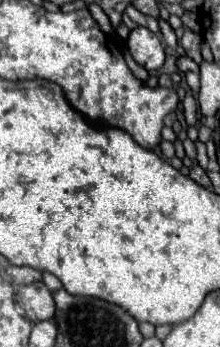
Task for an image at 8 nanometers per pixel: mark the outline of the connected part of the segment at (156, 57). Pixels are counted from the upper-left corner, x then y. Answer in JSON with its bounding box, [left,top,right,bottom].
[127,26,165,72]

